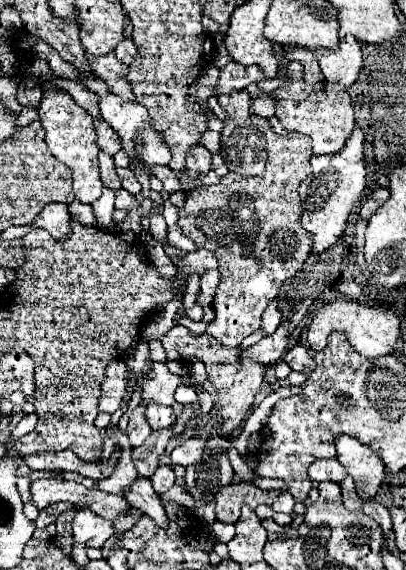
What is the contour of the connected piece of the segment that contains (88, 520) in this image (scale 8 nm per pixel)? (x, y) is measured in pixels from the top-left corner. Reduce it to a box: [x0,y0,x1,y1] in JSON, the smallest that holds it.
[73,509,115,547]

